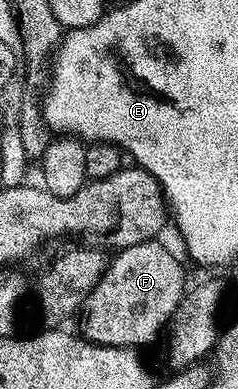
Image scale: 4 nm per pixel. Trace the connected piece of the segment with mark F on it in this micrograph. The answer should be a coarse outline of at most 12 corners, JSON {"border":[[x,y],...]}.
{"border":[[160,239],[108,261],[84,339],[144,349],[187,293]]}

